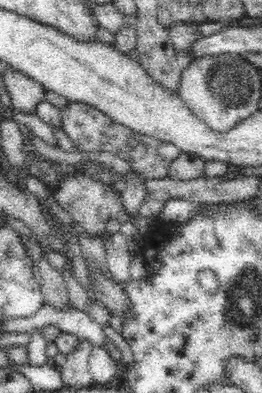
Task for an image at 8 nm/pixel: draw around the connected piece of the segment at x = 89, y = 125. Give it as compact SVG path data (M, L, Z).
M70 102L66 108L61 110L60 118L62 119L61 130L70 137L76 151L112 153L114 156L124 159L130 165L130 170L139 172L148 178L164 178L174 160L181 154L176 145L136 133L132 129L112 121L96 108L83 103Z

